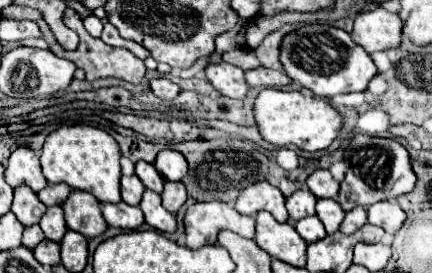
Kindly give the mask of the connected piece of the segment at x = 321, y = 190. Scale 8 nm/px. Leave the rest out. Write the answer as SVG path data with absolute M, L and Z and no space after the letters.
M316 169L310 177L308 177L308 189L318 197L318 199L336 199L338 197L338 181L334 181L334 177L330 175L330 171L324 169Z

